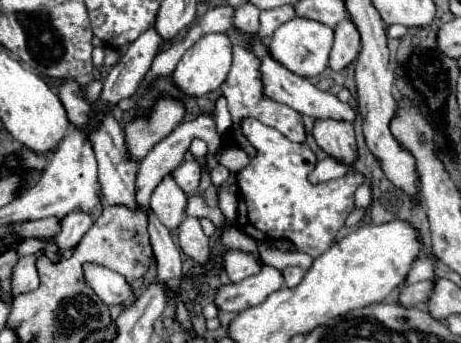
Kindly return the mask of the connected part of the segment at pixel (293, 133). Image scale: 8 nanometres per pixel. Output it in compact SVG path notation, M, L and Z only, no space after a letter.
M235 46L233 48L233 64L231 64L231 70L229 70L229 76L227 80L223 82L221 86L223 90L223 96L227 98L229 102L229 112L233 116L233 130L231 130L231 136L235 140L237 146L241 146L249 156L253 156L253 148L249 148L249 144L243 144L245 136L241 138L241 130L239 130L239 122L243 118L257 118L257 120L263 120L263 124L279 130L281 134L289 136L289 140L293 142L305 142L305 128L303 128L303 120L301 120L301 114L295 112L293 108L289 108L287 104L277 104L269 98L263 96L261 92L261 74L259 74L259 64L257 64L257 58L247 50L247 48L241 48L241 46Z

